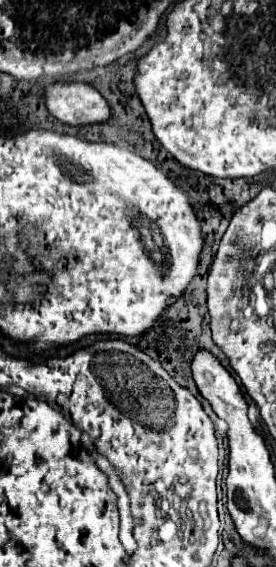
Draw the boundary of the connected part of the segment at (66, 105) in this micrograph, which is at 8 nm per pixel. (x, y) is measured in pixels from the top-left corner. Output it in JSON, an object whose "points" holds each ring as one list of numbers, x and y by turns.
{"points":[[55,81,45,85,43,97,49,113,67,125,99,123,111,115,107,101,89,83]]}

